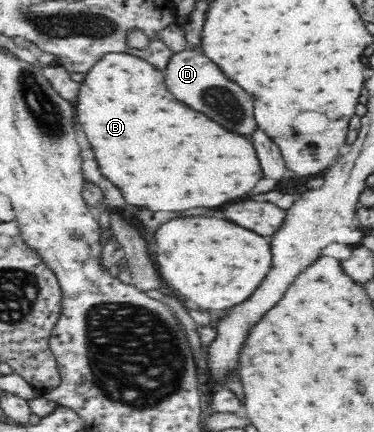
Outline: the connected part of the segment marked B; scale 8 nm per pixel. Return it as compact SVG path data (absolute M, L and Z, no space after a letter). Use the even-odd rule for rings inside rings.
M109 53L104 55L99 63L85 75L85 81L81 83L81 91L79 91L79 123L83 123L89 143L95 149L101 149L101 151L95 151L95 155L99 159L103 175L107 179L111 179L121 189L125 201L131 203L131 205L145 205L145 207L151 207L151 211L187 211L187 209L193 209L193 207L213 209L213 207L223 207L225 203L231 203L235 199L245 197L263 179L263 171L261 171L259 159L255 155L255 147L253 147L253 143L247 135L223 129L223 125L219 125L217 121L209 119L207 115L203 115L195 109L191 109L189 105L183 105L183 101L175 99L169 93L169 89L163 83L163 73L159 69L155 69L151 63L147 63L144 59L131 54Z

